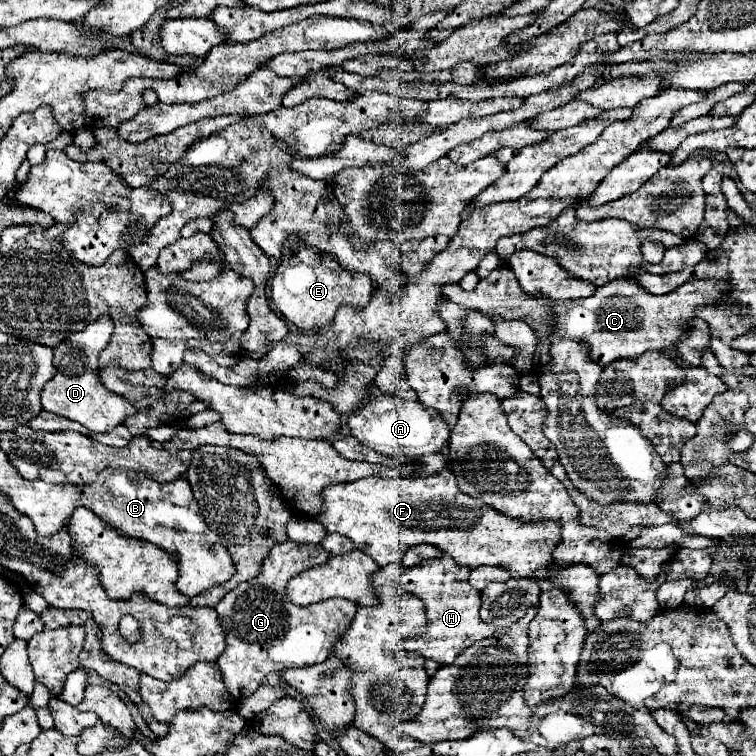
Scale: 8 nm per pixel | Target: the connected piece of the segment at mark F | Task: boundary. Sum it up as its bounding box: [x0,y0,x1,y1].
[317,469,603,633]

